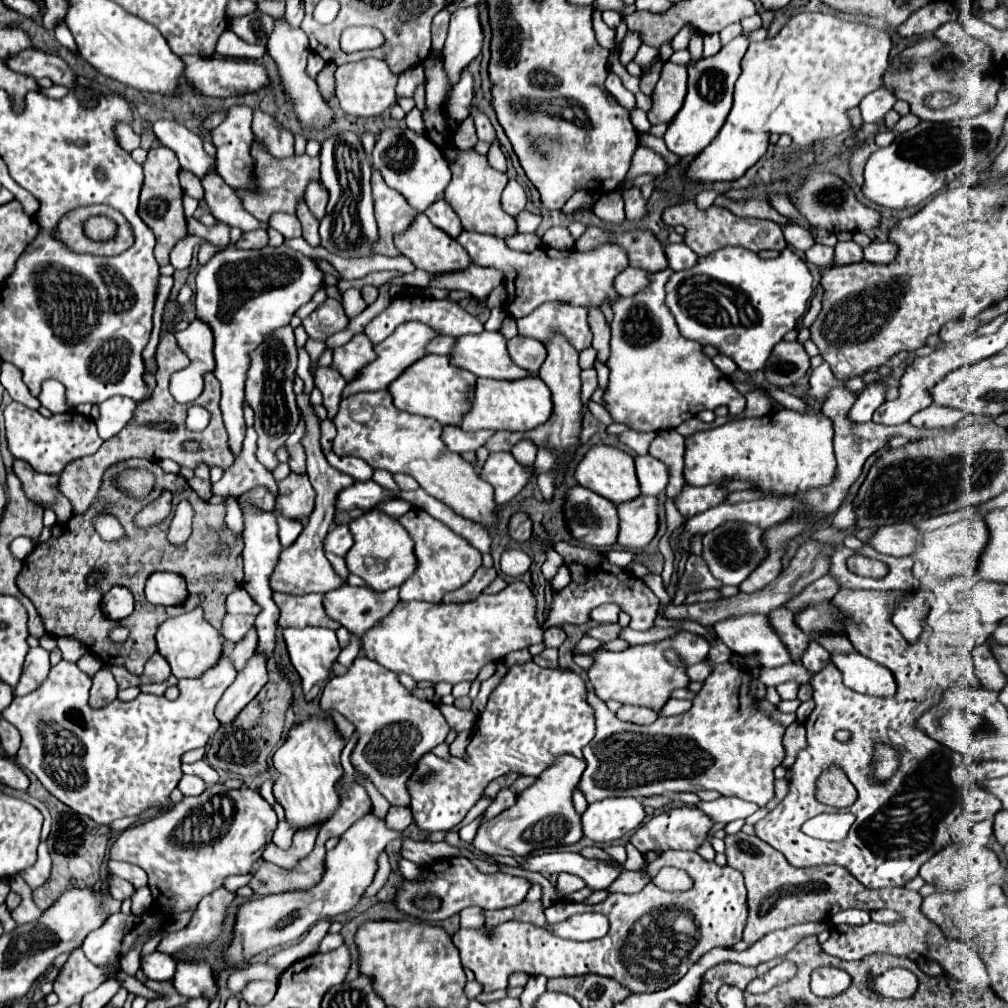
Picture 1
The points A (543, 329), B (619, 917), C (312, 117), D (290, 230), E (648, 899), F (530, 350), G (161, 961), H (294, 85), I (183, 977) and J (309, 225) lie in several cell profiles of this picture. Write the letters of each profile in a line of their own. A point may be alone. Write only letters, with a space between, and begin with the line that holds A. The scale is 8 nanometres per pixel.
A
B E
C H
D
F
G
I
J

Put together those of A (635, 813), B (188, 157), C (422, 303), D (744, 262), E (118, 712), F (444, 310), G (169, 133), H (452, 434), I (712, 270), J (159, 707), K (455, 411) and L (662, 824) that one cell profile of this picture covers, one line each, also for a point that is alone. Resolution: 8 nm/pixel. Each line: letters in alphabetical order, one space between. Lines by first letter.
A
B G
C F
D I
E J
H
K
L

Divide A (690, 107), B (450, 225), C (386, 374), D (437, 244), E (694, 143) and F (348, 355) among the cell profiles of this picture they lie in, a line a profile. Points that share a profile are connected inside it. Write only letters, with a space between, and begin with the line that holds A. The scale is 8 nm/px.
A E
B
C
D
F

